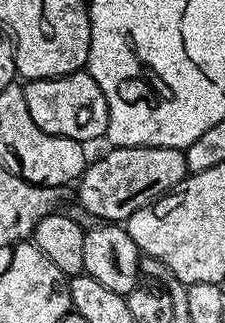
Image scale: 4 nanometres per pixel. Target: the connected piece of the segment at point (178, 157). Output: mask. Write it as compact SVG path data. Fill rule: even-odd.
M110 147L107 155L91 162L76 184L78 207L94 213L101 221L121 224L136 209L167 195L186 178L186 153L180 147Z

